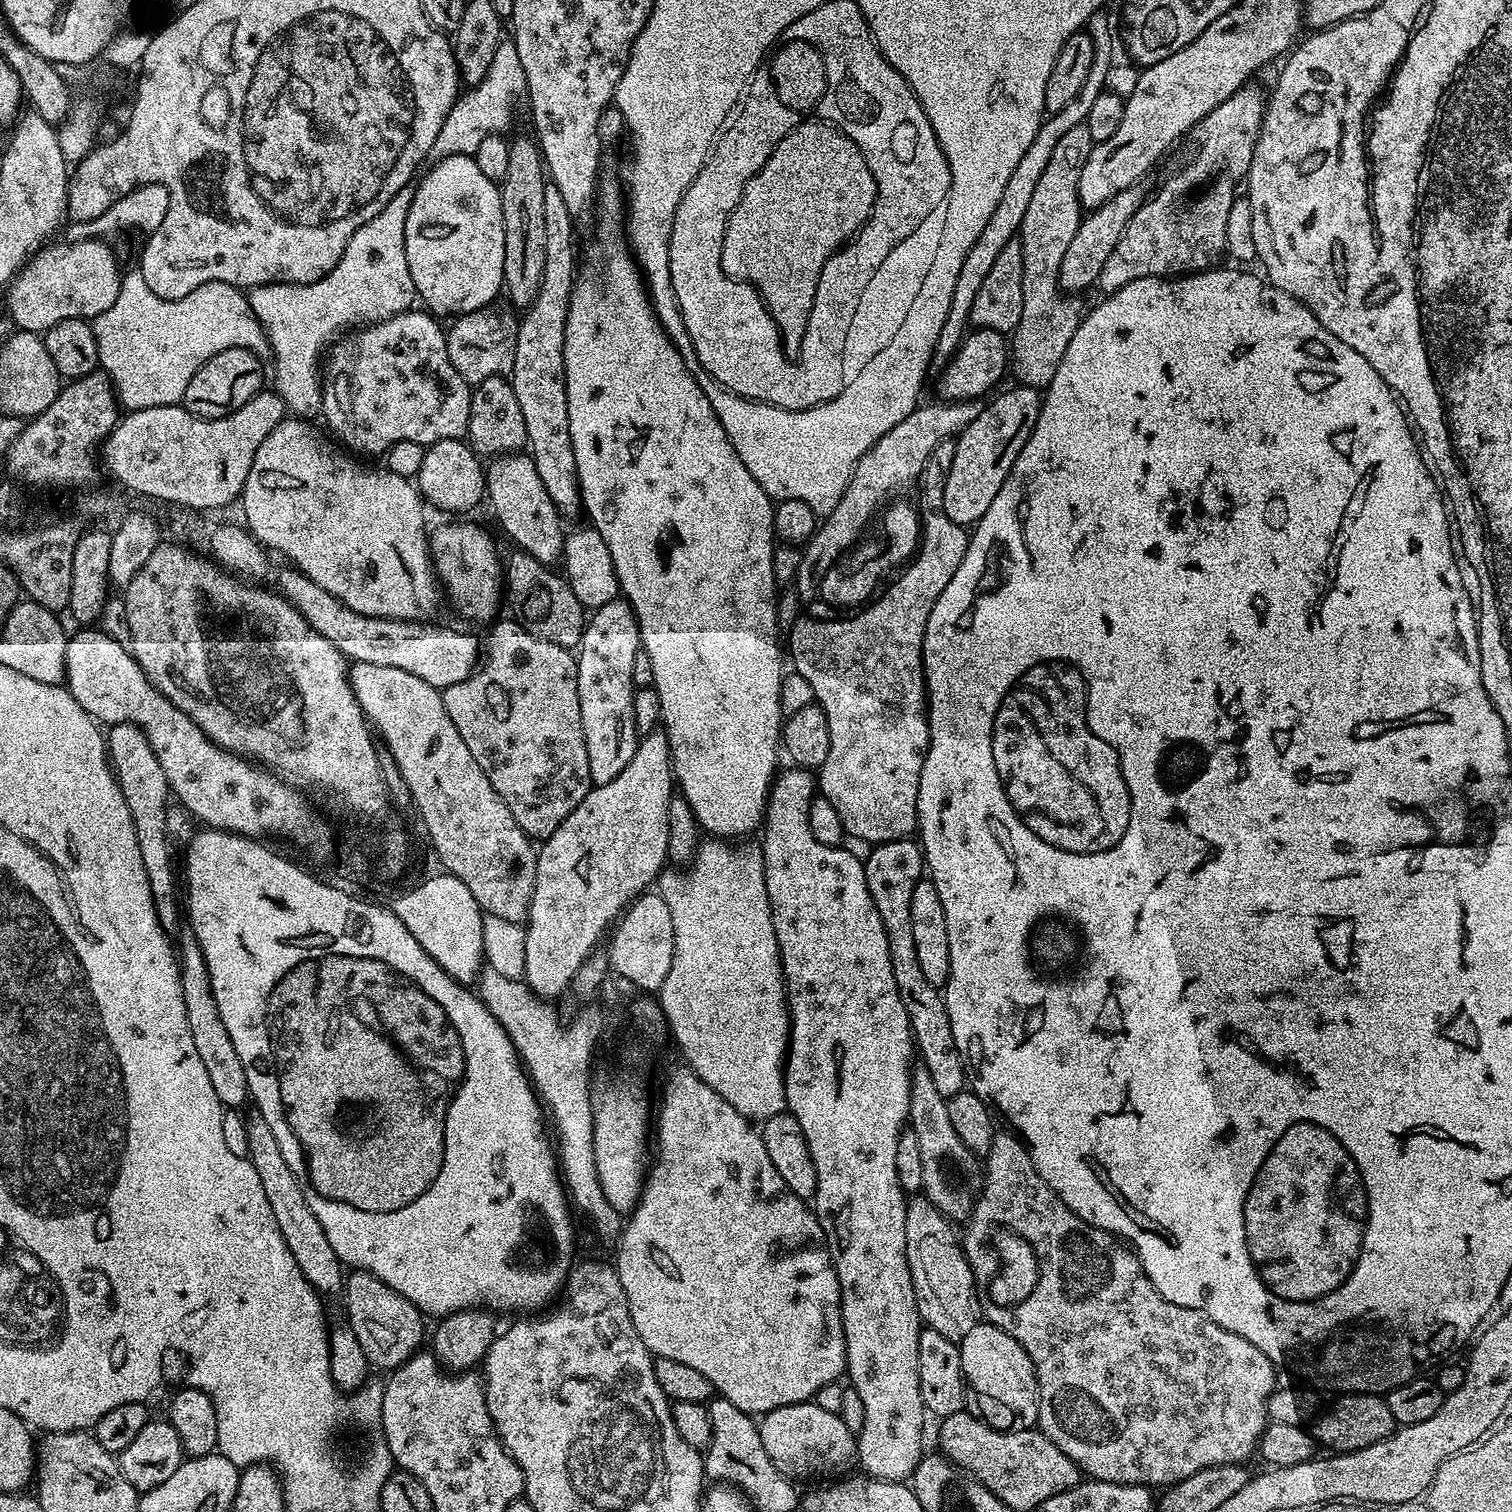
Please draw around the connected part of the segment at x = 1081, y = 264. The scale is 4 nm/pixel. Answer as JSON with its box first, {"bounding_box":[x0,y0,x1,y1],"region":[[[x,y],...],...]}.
{"bounding_box":[1059,185,1146,294],"region":[[[1141,185],[1128,187],[1123,192],[1116,194],[1110,202],[1091,209],[1086,217],[1080,221],[1079,228],[1070,242],[1066,255],[1062,258],[1062,265],[1059,266],[1059,284],[1061,291],[1068,294],[1080,294],[1080,292],[1099,281],[1102,267],[1106,260],[1113,253],[1114,246],[1118,244],[1119,238],[1124,233],[1130,222],[1146,199],[1146,192],[1143,192]]]}

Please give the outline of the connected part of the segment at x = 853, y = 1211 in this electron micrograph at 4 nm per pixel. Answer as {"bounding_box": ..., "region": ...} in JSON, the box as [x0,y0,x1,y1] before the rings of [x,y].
{"bounding_box":[762,766,926,1481],"region":[[[788,766],[788,769],[781,771],[779,775],[772,781],[772,788],[768,791],[768,804],[764,808],[764,818],[762,821],[762,833],[764,832],[764,840],[762,839],[762,851],[764,854],[764,881],[766,882],[766,890],[768,891],[768,901],[772,907],[772,921],[774,922],[774,934],[778,938],[778,950],[780,951],[780,961],[782,962],[782,970],[784,971],[784,993],[788,996],[788,1021],[792,1024],[792,1029],[788,1032],[788,1058],[784,1061],[784,1089],[786,1090],[786,1108],[793,1118],[798,1122],[798,1126],[802,1126],[802,1134],[806,1138],[806,1146],[810,1150],[810,1158],[814,1162],[814,1170],[818,1174],[818,1186],[814,1197],[814,1211],[818,1222],[824,1231],[823,1243],[826,1245],[828,1255],[832,1257],[832,1269],[836,1271],[838,1278],[838,1286],[840,1287],[840,1317],[842,1318],[842,1330],[844,1331],[844,1341],[846,1342],[846,1369],[847,1379],[850,1386],[858,1392],[862,1402],[865,1404],[865,1418],[863,1424],[858,1431],[858,1439],[856,1442],[856,1455],[858,1457],[859,1467],[864,1468],[863,1471],[871,1476],[874,1480],[898,1480],[907,1481],[912,1475],[912,1471],[918,1466],[921,1456],[925,1455],[924,1448],[924,1416],[926,1417],[926,1409],[922,1402],[922,1390],[918,1386],[918,1338],[920,1337],[920,1329],[922,1321],[918,1306],[915,1302],[914,1286],[911,1284],[910,1268],[907,1266],[906,1260],[906,1210],[907,1199],[906,1193],[902,1190],[902,1186],[898,1182],[898,1138],[900,1133],[905,1131],[906,1125],[909,1123],[908,1111],[910,1110],[910,1092],[912,1090],[912,1065],[914,1063],[914,1037],[912,1035],[912,1027],[910,1026],[910,1018],[904,1009],[902,998],[896,989],[894,982],[894,970],[890,966],[890,946],[886,942],[886,930],[882,926],[882,918],[878,914],[878,910],[874,906],[874,902],[870,898],[870,890],[866,886],[866,874],[864,873],[864,861],[859,860],[853,854],[847,853],[841,846],[833,846],[818,842],[818,838],[814,838],[814,834],[810,834],[810,802],[813,796],[817,795],[818,784],[814,779],[813,773],[807,768]]]}

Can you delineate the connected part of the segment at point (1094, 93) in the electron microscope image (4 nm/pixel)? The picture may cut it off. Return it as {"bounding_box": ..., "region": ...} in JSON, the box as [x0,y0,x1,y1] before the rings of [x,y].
{"bounding_box":[934,10,1114,365],"region":[[[1104,10],[1094,13],[1086,25],[1087,34],[1093,40],[1093,61],[1085,85],[1060,113],[1049,115],[1041,123],[1038,134],[1034,134],[1034,142],[1030,142],[1026,154],[1022,154],[1018,167],[1014,169],[1014,174],[1010,174],[1010,178],[1006,181],[1006,187],[1002,190],[1002,199],[998,201],[994,214],[990,214],[990,222],[986,222],[986,227],[982,229],[978,242],[974,242],[970,254],[966,254],[966,262],[962,262],[962,270],[958,273],[958,283],[954,285],[954,298],[950,298],[950,314],[946,314],[946,322],[942,322],[942,334],[938,334],[934,357],[937,365],[948,364],[959,350],[960,344],[963,343],[970,328],[970,310],[974,306],[974,298],[978,295],[978,289],[982,287],[986,274],[990,274],[990,270],[993,268],[999,252],[1006,246],[1006,242],[1017,239],[1022,226],[1022,218],[1026,218],[1026,210],[1030,206],[1034,189],[1038,187],[1038,182],[1042,178],[1047,164],[1050,163],[1050,154],[1054,154],[1054,146],[1058,146],[1058,141],[1066,135],[1066,130],[1074,130],[1074,126],[1087,121],[1090,109],[1094,101],[1098,99],[1098,94],[1102,94],[1106,90],[1104,86],[1106,74],[1109,73],[1114,63],[1112,24],[1108,21],[1106,13],[1107,11]]]}

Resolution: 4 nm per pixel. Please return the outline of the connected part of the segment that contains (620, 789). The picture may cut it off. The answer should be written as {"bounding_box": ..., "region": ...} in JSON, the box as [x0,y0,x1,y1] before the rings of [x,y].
{"bounding_box":[523,730,674,998],"region":[[[655,730],[639,737],[636,745],[636,753],[634,758],[630,758],[630,762],[626,762],[626,766],[622,766],[622,770],[610,782],[598,784],[592,787],[586,794],[586,798],[582,798],[582,802],[578,802],[578,806],[574,806],[574,810],[566,818],[566,822],[562,822],[562,826],[558,826],[558,830],[554,830],[554,834],[550,834],[550,838],[543,841],[539,845],[536,853],[536,881],[534,882],[534,898],[530,898],[530,910],[528,911],[528,919],[526,921],[525,932],[525,972],[523,981],[527,984],[529,990],[541,998],[552,998],[548,996],[560,996],[569,991],[571,980],[578,968],[587,960],[587,956],[598,948],[600,939],[617,923],[622,913],[629,904],[636,899],[641,893],[649,887],[648,884],[659,877],[662,869],[665,867],[667,856],[667,811],[669,809],[671,796],[674,793],[674,781],[672,778],[672,759],[670,758],[670,748],[668,739],[663,730]]]}

